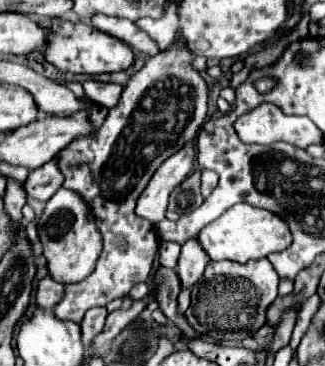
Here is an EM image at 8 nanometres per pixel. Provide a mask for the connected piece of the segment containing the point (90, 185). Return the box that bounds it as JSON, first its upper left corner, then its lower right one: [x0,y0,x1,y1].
[53,39,207,323]

